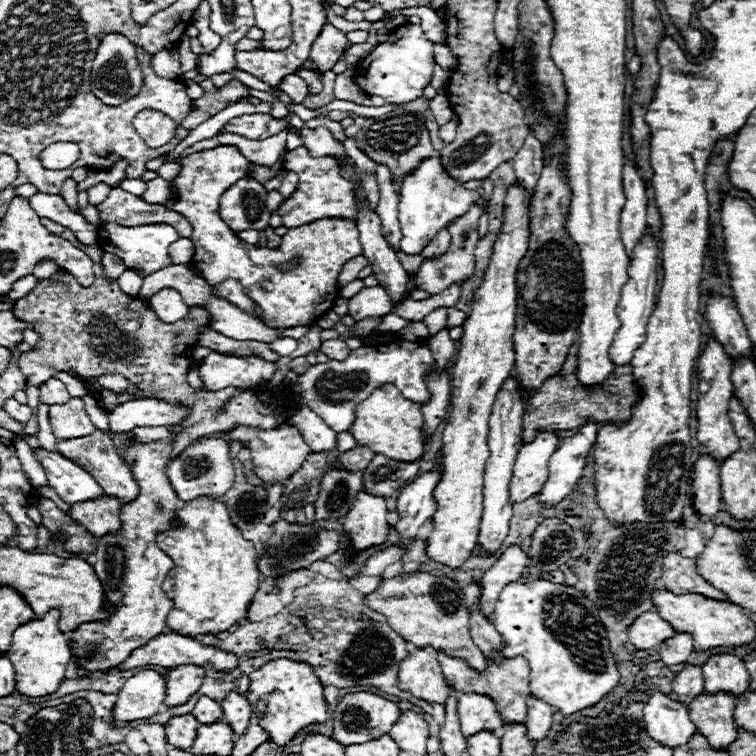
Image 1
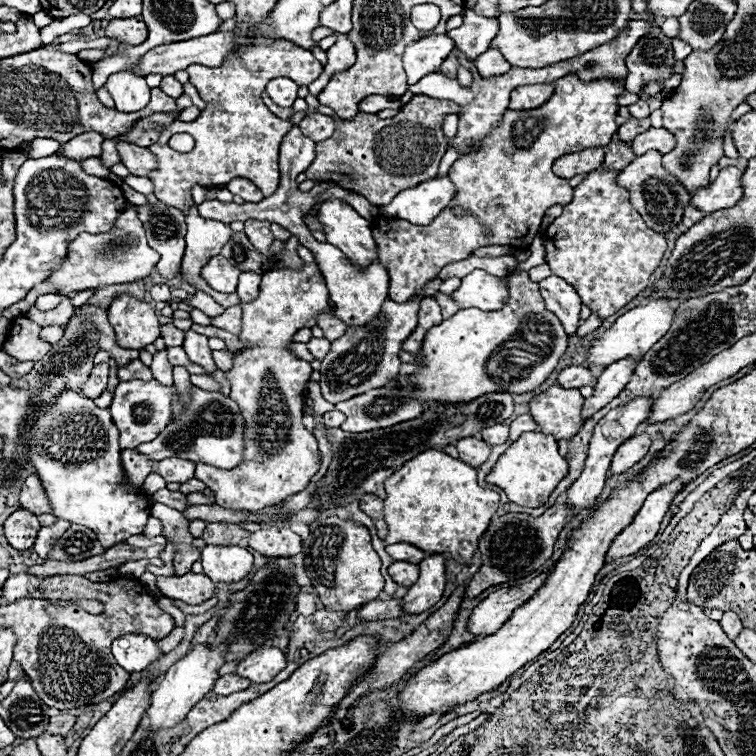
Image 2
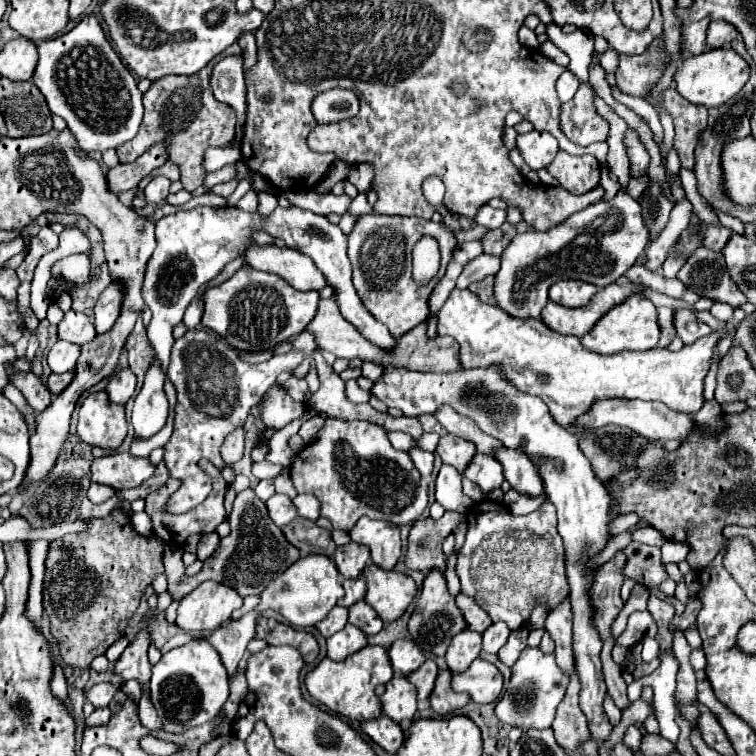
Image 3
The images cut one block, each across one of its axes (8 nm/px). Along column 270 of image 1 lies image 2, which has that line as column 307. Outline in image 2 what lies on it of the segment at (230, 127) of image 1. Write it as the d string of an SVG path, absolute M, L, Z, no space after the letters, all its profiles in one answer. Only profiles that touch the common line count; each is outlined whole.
M310 114L300 122L302 134L312 138L314 142L322 142L322 140L330 138L334 134L334 128L336 128L334 120L324 114Z

